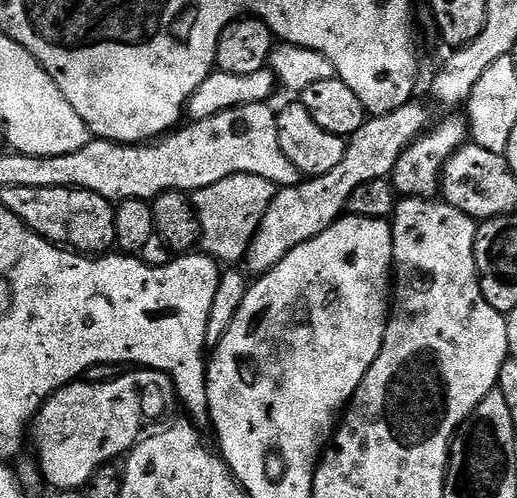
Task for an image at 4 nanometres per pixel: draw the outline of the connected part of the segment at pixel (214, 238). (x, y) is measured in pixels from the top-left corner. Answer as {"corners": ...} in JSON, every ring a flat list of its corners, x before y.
{"corners":[[236,174,193,193,194,209,198,211,202,231,201,251,226,266,237,265,237,260,245,261,260,222,268,206,272,206,275,191,276,185,268,182,268,178]]}

